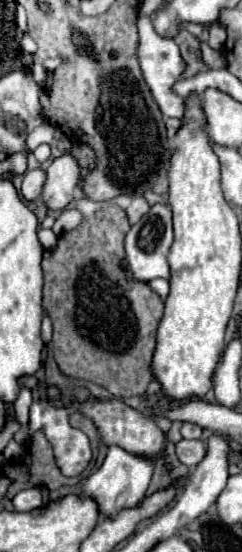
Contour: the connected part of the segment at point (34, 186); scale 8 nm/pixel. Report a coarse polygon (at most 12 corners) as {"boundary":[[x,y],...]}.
{"boundary":[[26,172],[22,198],[34,202],[42,192],[46,172]]}

